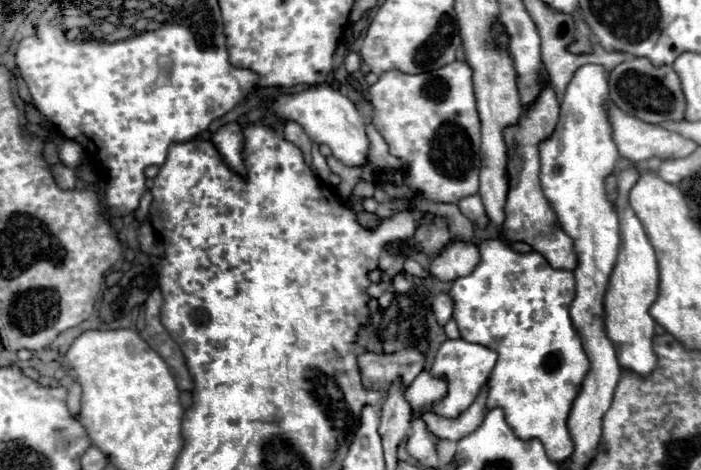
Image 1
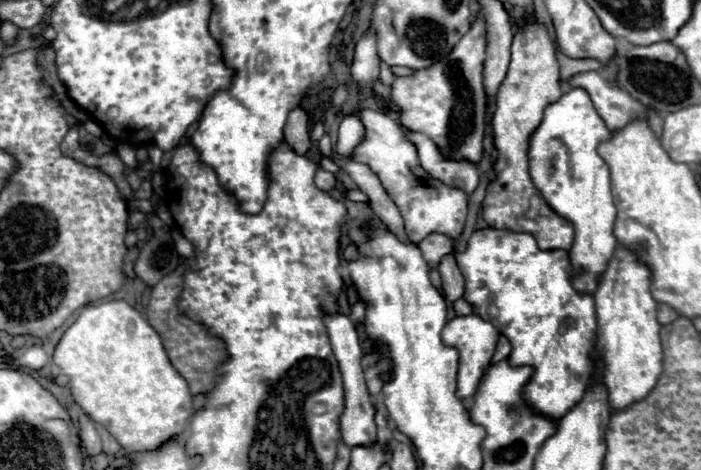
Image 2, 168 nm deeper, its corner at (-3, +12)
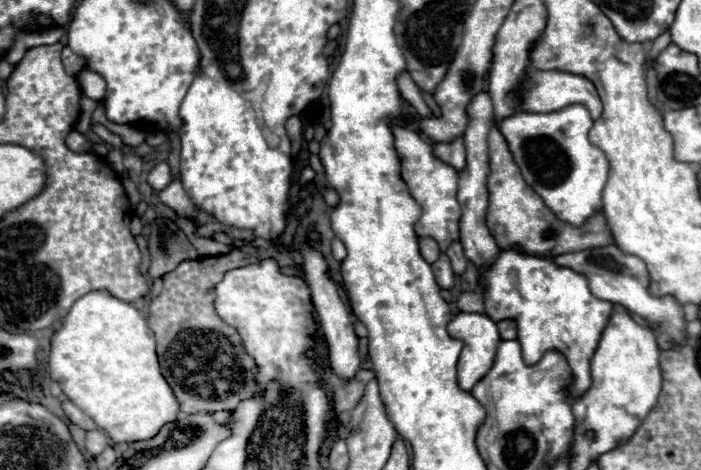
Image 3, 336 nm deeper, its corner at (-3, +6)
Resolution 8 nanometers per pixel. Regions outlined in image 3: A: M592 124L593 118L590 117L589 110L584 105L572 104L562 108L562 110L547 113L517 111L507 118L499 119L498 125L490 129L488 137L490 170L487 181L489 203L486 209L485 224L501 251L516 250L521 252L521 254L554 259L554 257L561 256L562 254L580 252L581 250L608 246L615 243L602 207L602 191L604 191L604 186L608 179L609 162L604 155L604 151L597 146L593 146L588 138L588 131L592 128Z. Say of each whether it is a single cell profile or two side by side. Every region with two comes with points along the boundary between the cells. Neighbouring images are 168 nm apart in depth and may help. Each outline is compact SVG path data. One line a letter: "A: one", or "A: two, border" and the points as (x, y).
A: two, border (497, 126), (523, 179), (560, 220), (571, 225), (581, 225), (594, 213), (602, 212)

